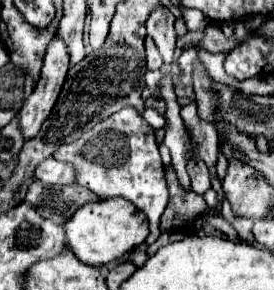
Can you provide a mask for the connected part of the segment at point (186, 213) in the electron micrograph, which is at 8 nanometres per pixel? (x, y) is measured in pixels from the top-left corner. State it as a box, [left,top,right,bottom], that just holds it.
[162,167,206,231]

